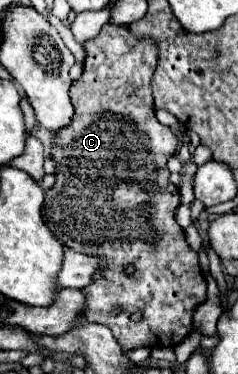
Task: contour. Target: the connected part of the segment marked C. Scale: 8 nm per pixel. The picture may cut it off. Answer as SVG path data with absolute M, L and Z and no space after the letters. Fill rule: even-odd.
M106 23L102 27L102 31L98 33L98 37L86 41L84 47L86 47L84 73L70 87L70 97L72 97L72 105L74 105L74 119L66 129L60 129L60 133L56 133L54 143L52 143L52 159L56 161L58 171L56 171L54 187L46 191L44 205L42 205L42 217L44 217L44 223L50 227L50 231L56 233L56 237L60 237L60 241L66 247L82 251L82 253L92 253L92 255L108 261L108 267L102 273L96 273L94 281L88 287L84 287L86 307L88 307L88 311L84 315L86 321L102 323L102 325L110 327L110 331L120 341L120 347L124 351L130 351L136 347L176 347L194 329L192 315L194 315L194 309L206 301L206 279L204 279L200 265L198 265L198 253L186 243L184 231L174 219L174 211L180 205L180 193L178 193L178 187L170 181L170 171L166 169L166 161L176 153L178 139L168 127L158 123L158 119L154 115L154 99L152 99L152 89L150 89L150 79L152 79L154 69L158 65L158 45L156 45L156 41L152 41L152 37L136 37L128 31L128 27L116 27L116 25ZM128 265L134 267L134 275L124 273L124 267L128 267ZM118 305L122 307L122 311L112 313ZM134 311L142 313L142 321L138 321L138 323L130 321L130 315Z

